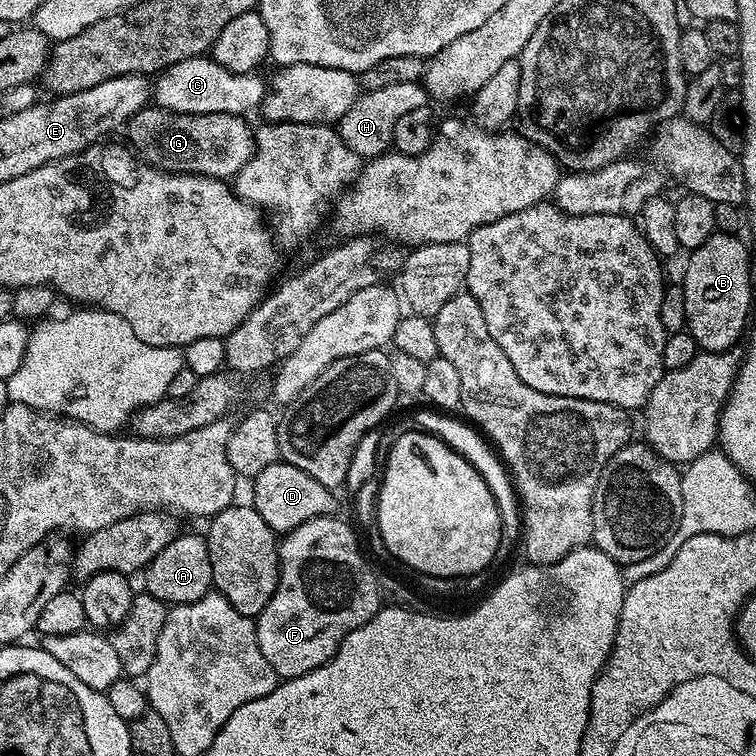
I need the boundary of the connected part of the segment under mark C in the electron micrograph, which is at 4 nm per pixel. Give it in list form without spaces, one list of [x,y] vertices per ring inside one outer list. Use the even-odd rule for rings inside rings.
[[[211,55],[186,58],[165,68],[154,80],[155,107],[177,114],[234,114],[244,116],[264,103],[266,80],[256,72],[234,74]]]

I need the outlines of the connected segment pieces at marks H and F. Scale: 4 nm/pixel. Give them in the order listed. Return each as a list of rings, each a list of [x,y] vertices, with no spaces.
[[[401,82],[395,86],[382,86],[382,90],[361,91],[354,106],[350,106],[338,121],[342,142],[362,158],[382,156],[392,148],[392,135],[398,118],[403,118],[409,110],[427,108],[429,104],[430,97],[423,83]]]
[[[329,514],[310,518],[310,522],[302,522],[302,526],[283,533],[282,539],[279,541],[280,577],[278,578],[276,593],[270,598],[270,602],[266,602],[266,606],[262,609],[260,615],[255,617],[255,622],[256,633],[258,634],[258,650],[262,650],[262,658],[266,658],[266,662],[270,662],[270,666],[274,666],[277,677],[284,680],[293,680],[296,676],[301,676],[318,666],[322,666],[340,649],[340,643],[346,638],[346,634],[350,634],[350,630],[358,630],[358,626],[370,622],[370,618],[374,618],[374,614],[380,611],[382,607],[382,601],[380,601],[380,596],[382,600],[382,588],[380,592],[380,584],[376,581],[376,576],[372,573],[367,558],[360,553],[360,544],[356,541],[351,526],[346,521],[339,520],[338,517],[339,515]]]

